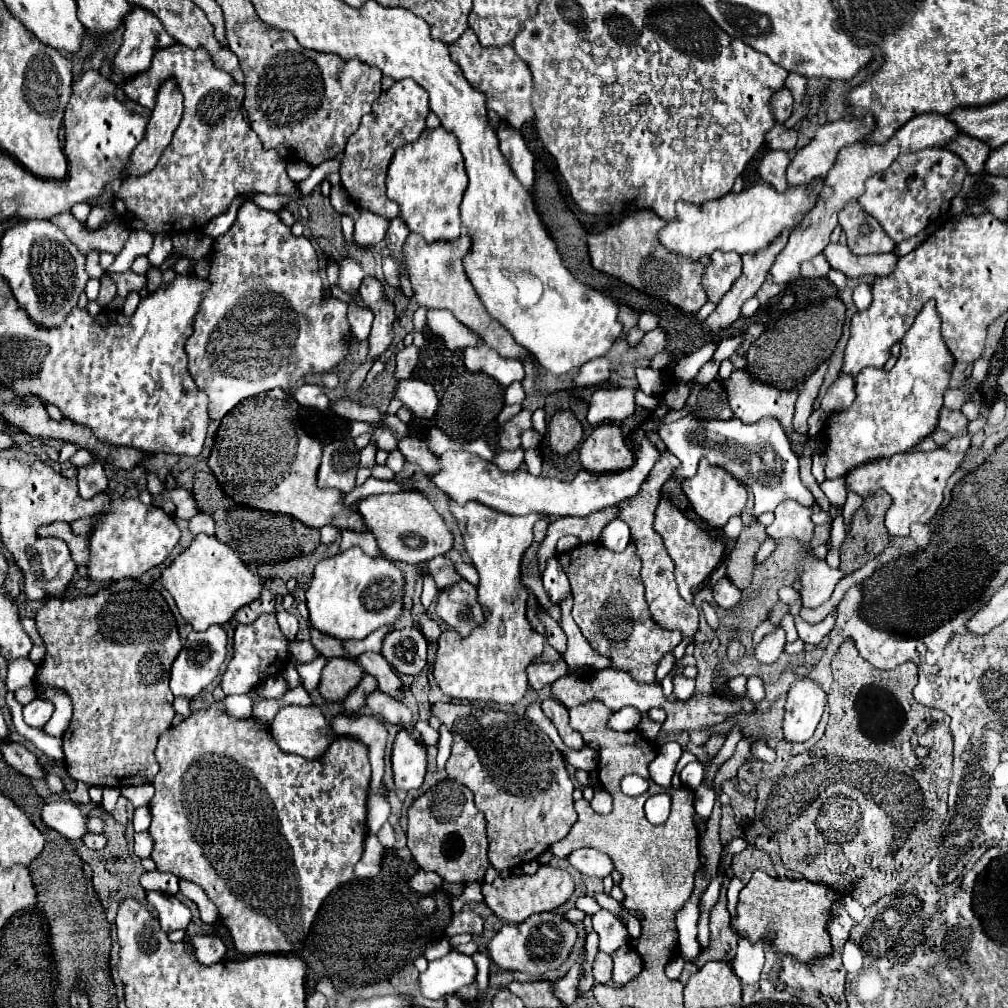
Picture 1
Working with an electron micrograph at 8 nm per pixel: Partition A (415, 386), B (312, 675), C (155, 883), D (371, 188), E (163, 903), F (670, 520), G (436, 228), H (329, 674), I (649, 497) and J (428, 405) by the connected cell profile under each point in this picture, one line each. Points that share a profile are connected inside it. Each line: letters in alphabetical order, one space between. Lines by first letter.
A J
B
C
D
E
F
G
H
I

